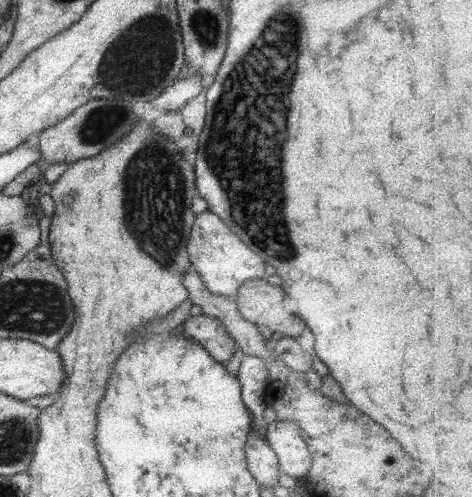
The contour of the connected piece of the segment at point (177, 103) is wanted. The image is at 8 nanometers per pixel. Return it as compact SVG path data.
M190 70L186 78L174 80L170 86L166 87L162 95L151 101L151 104L162 112L178 112L190 99L196 98L203 90L202 75Z

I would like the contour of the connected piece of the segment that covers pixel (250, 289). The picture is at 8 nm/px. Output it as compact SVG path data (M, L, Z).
M265 277L247 280L238 289L238 297L234 298L234 301L237 303L240 314L246 320L253 322L257 326L268 326L278 336L296 338L302 334L306 328L306 323L298 316L286 311L282 299L284 299L284 290L269 283Z

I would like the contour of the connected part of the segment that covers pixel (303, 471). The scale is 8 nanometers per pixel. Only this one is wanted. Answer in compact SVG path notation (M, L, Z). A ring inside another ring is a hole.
M272 421L264 439L277 454L281 474L296 479L306 476L312 467L312 456L298 424Z

